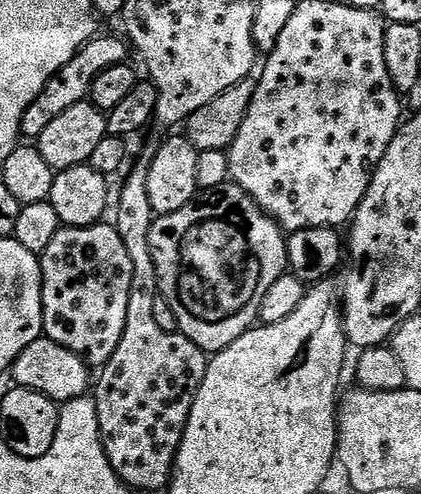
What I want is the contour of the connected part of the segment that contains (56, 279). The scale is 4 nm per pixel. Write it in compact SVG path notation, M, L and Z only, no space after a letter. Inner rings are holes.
M97 224L61 228L50 240L50 248L39 255L42 268L42 308L44 309L43 337L54 340L62 348L78 355L89 367L105 366L122 340L126 328L126 307L130 304L130 284L134 276L134 264L130 264L130 252L122 244L115 225Z

